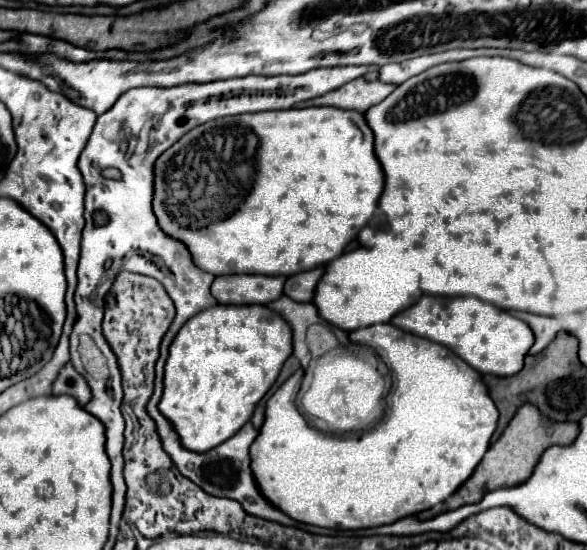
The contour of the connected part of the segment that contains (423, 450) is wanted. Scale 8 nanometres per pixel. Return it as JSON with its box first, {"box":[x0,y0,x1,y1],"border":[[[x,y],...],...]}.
{"box":[251,324,499,530],"border":[[[393,324],[353,330],[349,340],[385,350],[389,366],[397,378],[389,416],[379,426],[357,438],[335,438],[317,428],[309,428],[307,420],[295,406],[303,378],[303,370],[297,370],[267,400],[265,422],[251,446],[251,470],[259,482],[259,490],[263,490],[269,502],[293,520],[321,528],[359,530],[397,522],[399,518],[419,514],[449,498],[473,474],[475,466],[485,456],[497,428],[499,410],[491,400],[481,374],[447,346],[399,330]]]}

